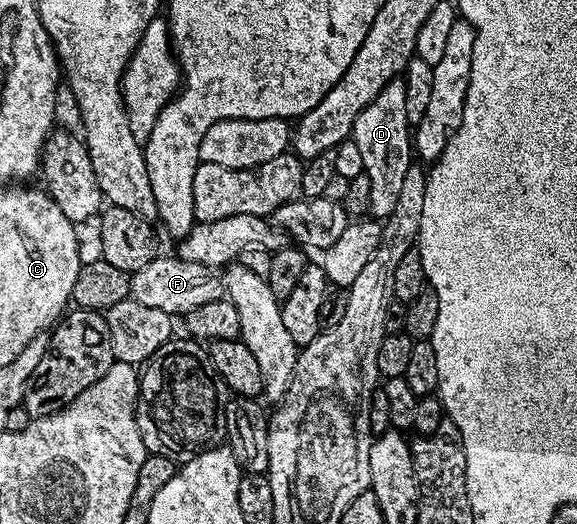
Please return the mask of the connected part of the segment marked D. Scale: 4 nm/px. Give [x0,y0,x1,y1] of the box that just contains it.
[352,78,414,218]

